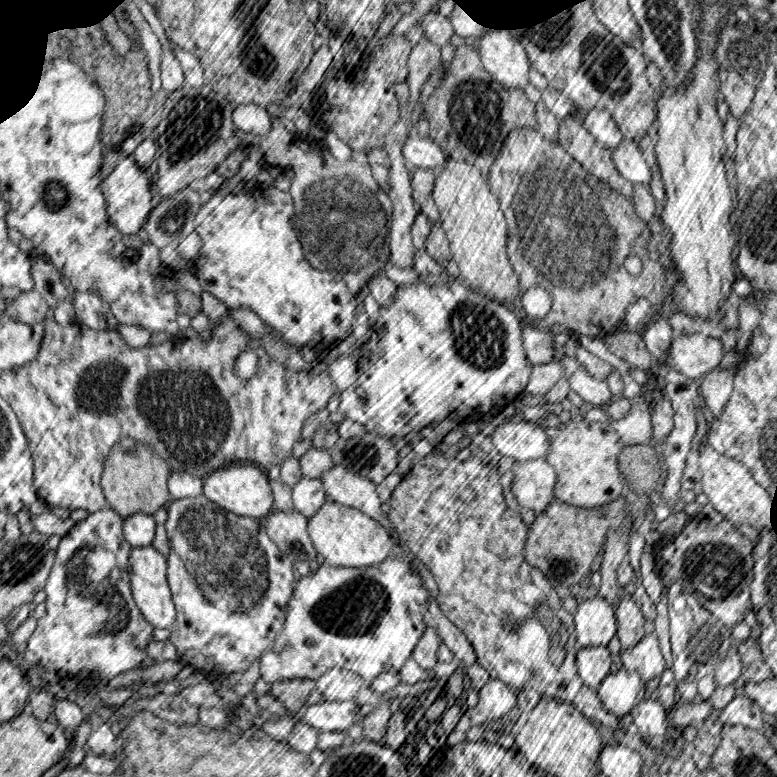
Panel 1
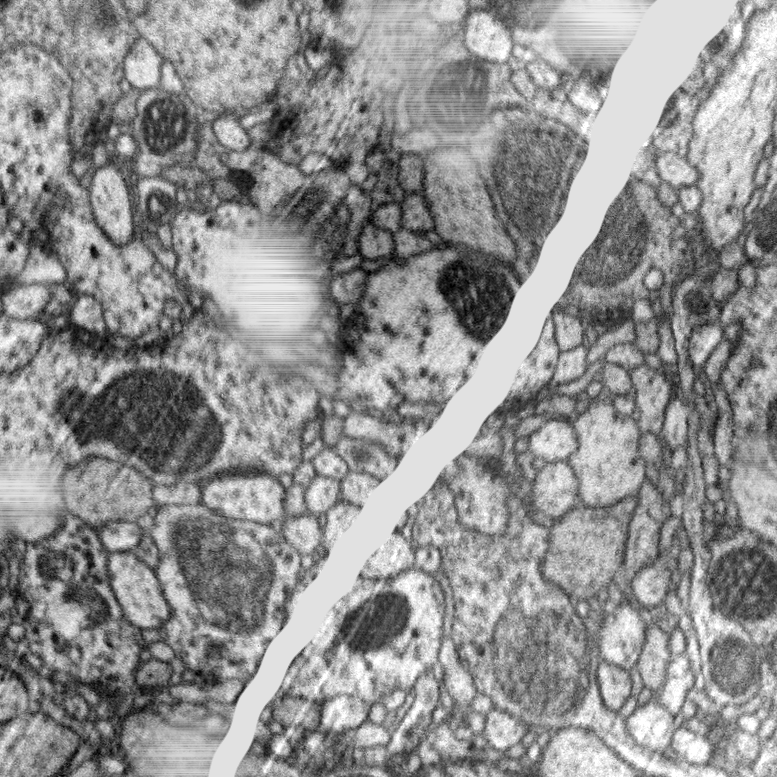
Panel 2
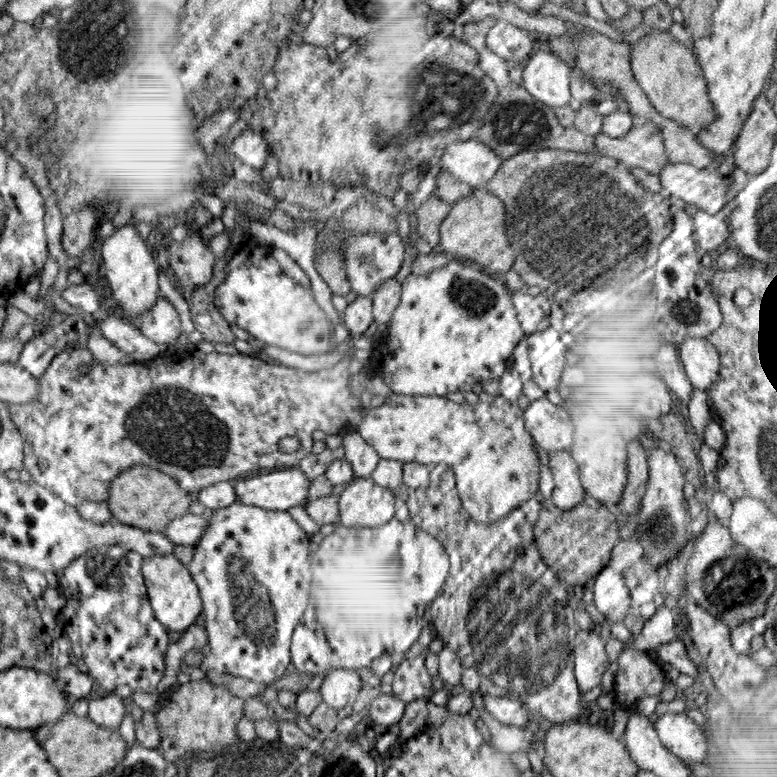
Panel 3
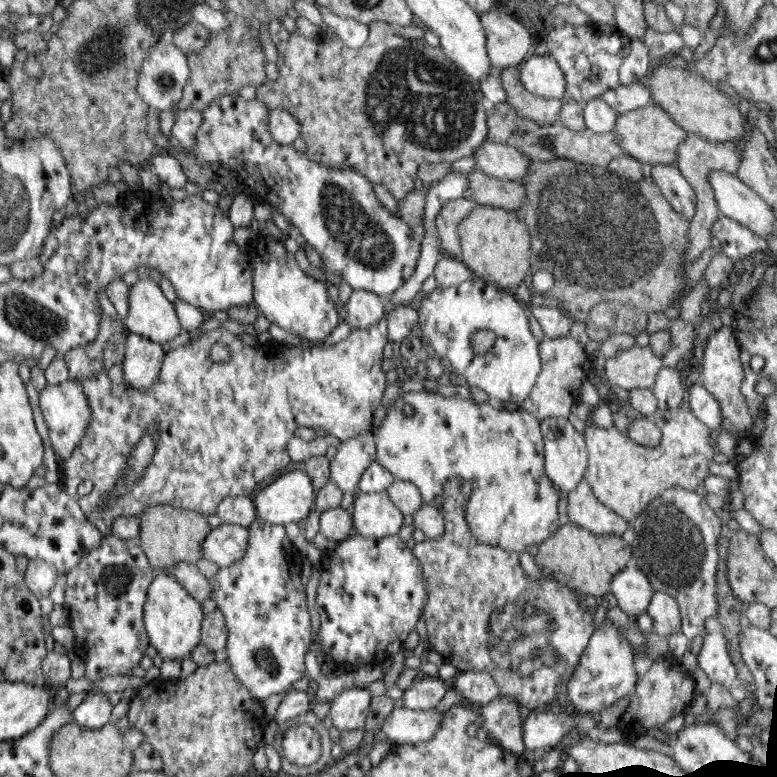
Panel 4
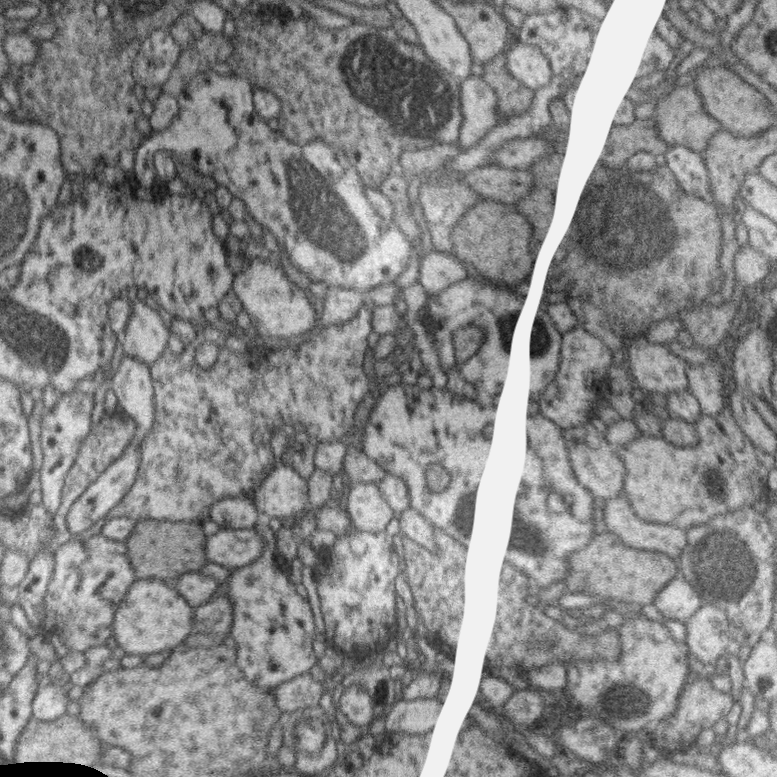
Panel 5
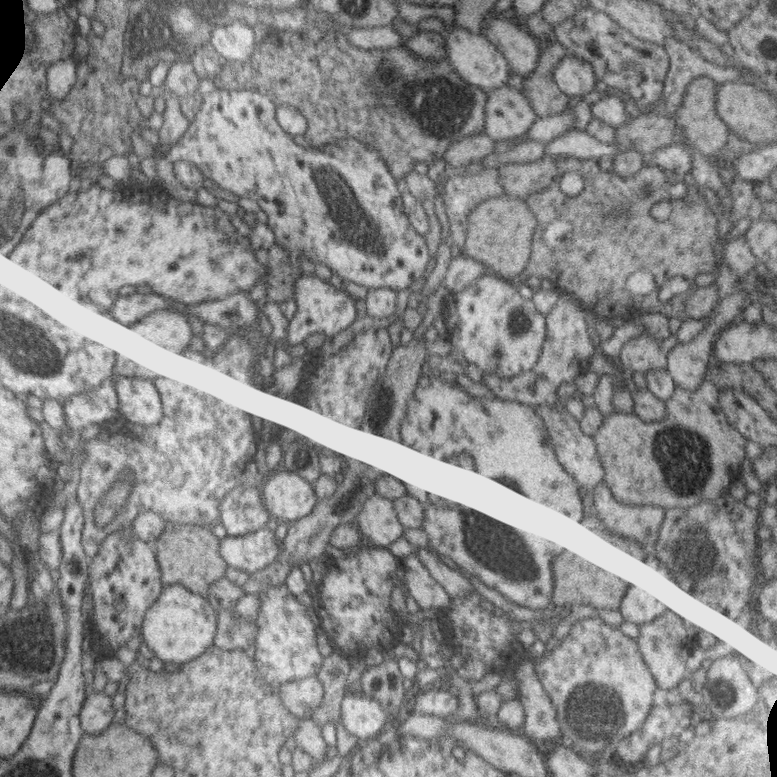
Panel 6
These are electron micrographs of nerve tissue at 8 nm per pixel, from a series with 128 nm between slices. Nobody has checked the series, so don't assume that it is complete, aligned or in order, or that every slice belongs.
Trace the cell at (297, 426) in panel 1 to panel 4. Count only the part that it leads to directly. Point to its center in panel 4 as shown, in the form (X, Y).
(224, 427)

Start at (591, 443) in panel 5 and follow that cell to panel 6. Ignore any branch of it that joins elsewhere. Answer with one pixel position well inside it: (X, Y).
(578, 454)

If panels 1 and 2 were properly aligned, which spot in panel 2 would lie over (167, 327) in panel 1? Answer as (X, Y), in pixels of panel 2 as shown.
(148, 332)

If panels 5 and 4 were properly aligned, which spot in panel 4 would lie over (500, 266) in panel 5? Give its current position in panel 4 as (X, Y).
(503, 272)

